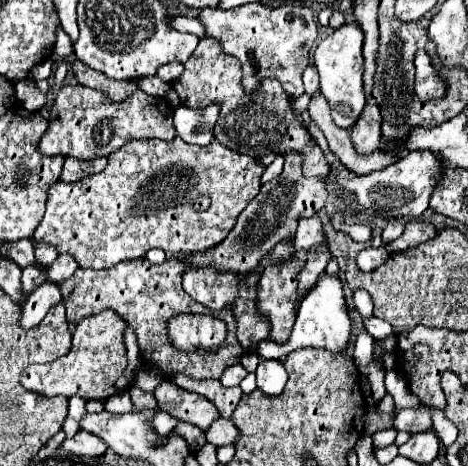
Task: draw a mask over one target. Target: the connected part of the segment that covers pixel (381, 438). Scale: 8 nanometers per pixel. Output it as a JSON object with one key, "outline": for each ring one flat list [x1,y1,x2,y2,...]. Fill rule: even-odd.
{"outline":[[387,428,387,430,379,430,373,434,373,448,383,448,395,442,397,430,395,428]]}

